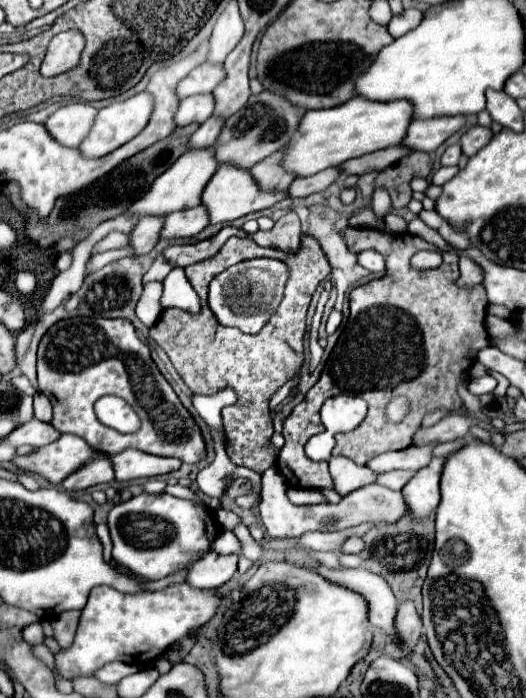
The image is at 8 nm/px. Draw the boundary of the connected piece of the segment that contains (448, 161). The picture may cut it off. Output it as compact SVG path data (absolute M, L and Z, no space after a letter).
M450 145L450 147L444 151L444 155L442 155L442 159L440 159L440 165L456 165L458 159L460 159L460 155L462 155L460 145Z

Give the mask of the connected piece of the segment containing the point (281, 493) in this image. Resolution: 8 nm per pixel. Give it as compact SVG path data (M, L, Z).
M268 469L266 477L262 479L262 491L260 491L260 517L266 527L266 533L270 537L302 537L308 531L342 531L356 527L366 521L374 521L376 525L382 523L394 523L406 513L406 505L400 491L390 491L380 485L368 485L346 497L338 505L334 503L318 503L318 505L294 505L286 497L286 487L282 487L282 475L278 469Z

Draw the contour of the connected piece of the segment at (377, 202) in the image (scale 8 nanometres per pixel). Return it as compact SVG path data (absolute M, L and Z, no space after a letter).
M378 187L376 191L374 191L374 197L372 197L372 209L374 209L374 213L378 215L378 217L384 217L384 215L388 215L388 211L390 211L390 195L388 195L388 191L384 189L384 187Z

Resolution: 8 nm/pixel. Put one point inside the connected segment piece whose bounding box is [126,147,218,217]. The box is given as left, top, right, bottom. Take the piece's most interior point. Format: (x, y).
(179, 187)

